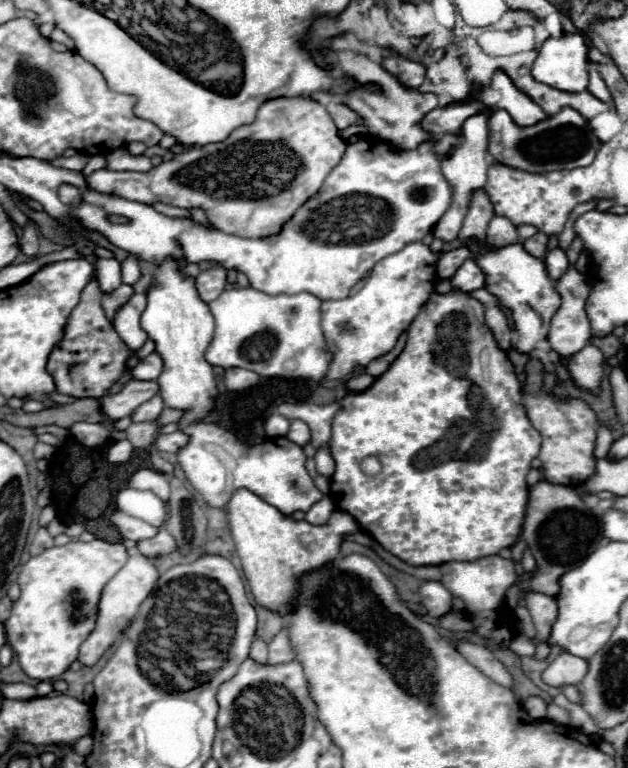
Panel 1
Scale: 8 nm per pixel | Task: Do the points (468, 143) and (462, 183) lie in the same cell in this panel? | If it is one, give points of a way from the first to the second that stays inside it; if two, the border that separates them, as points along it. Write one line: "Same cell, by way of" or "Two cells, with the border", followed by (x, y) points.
Same cell, by way of (460, 163)

